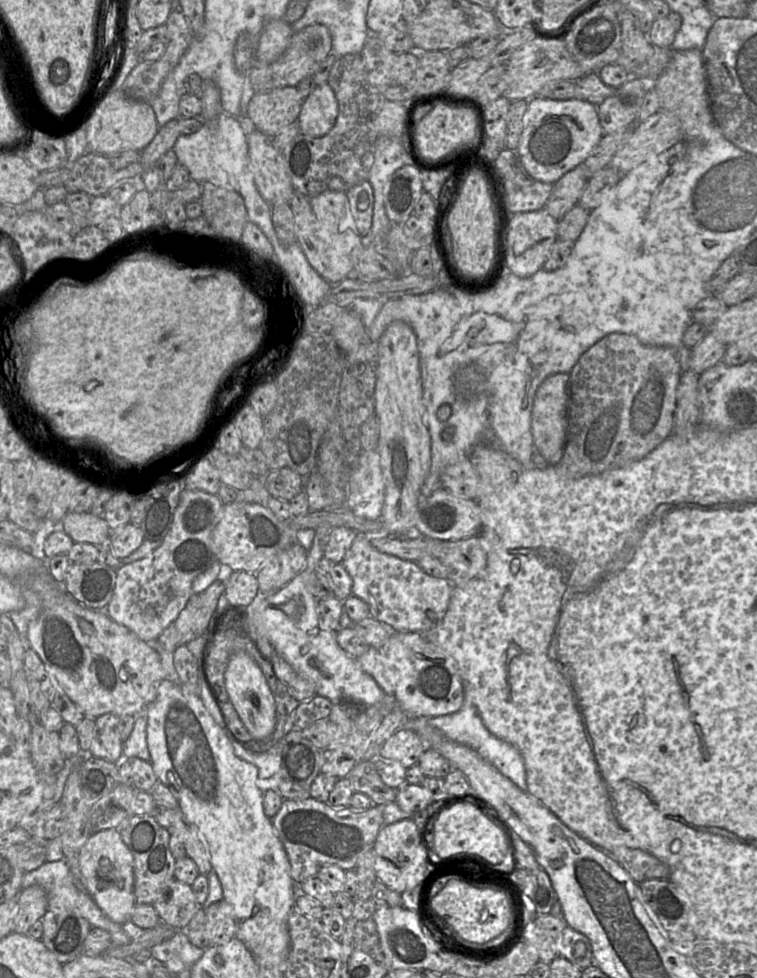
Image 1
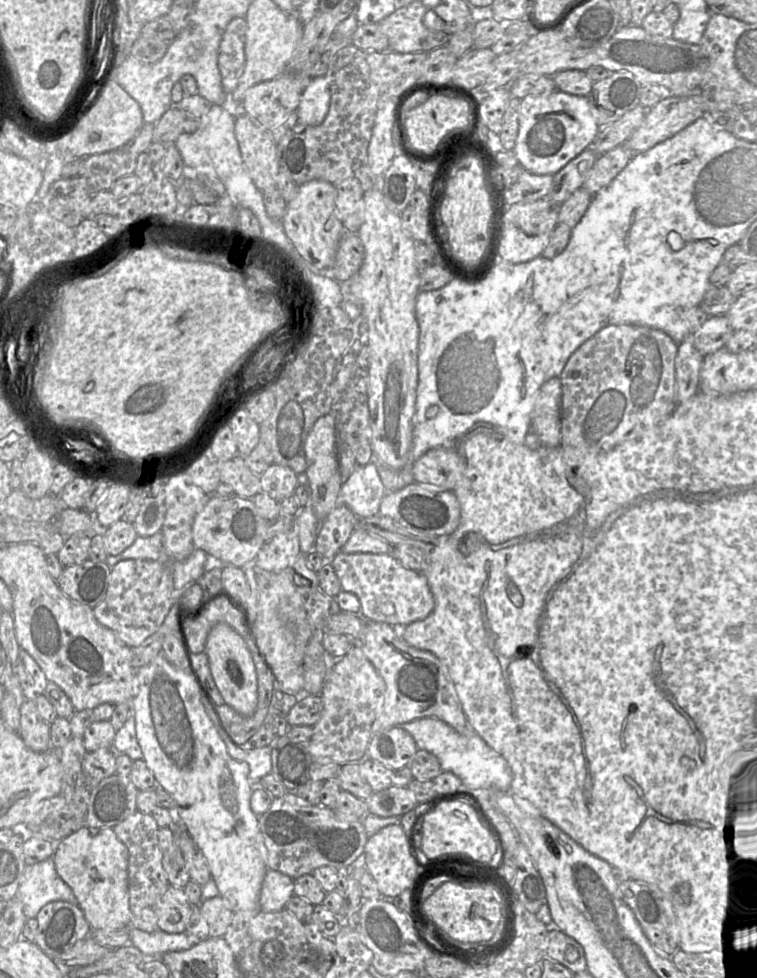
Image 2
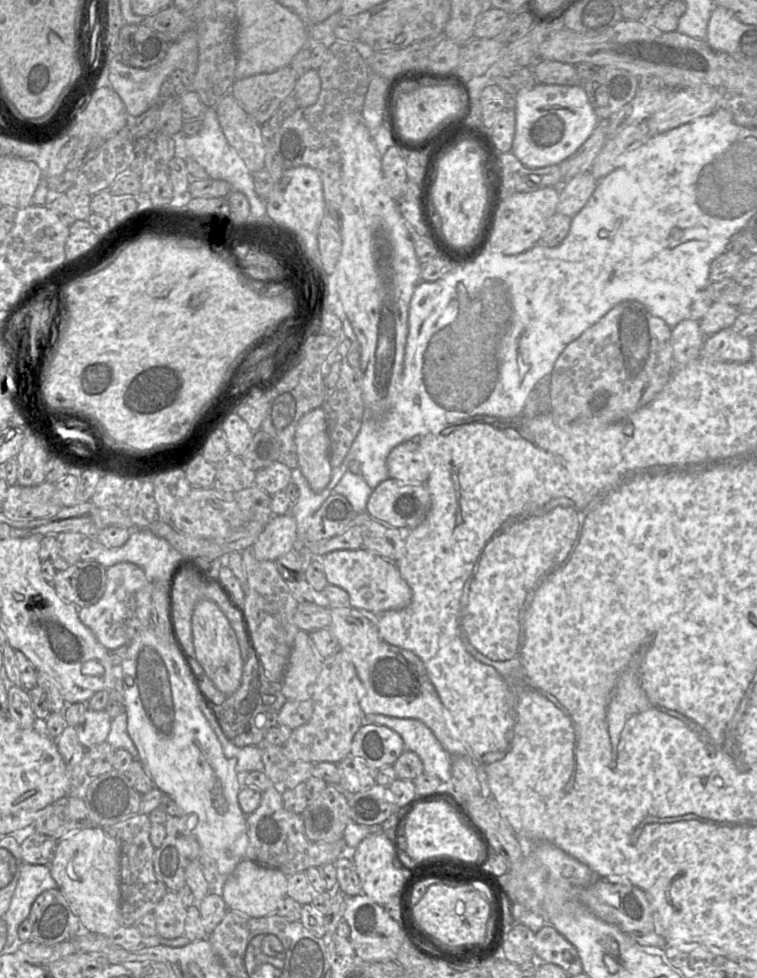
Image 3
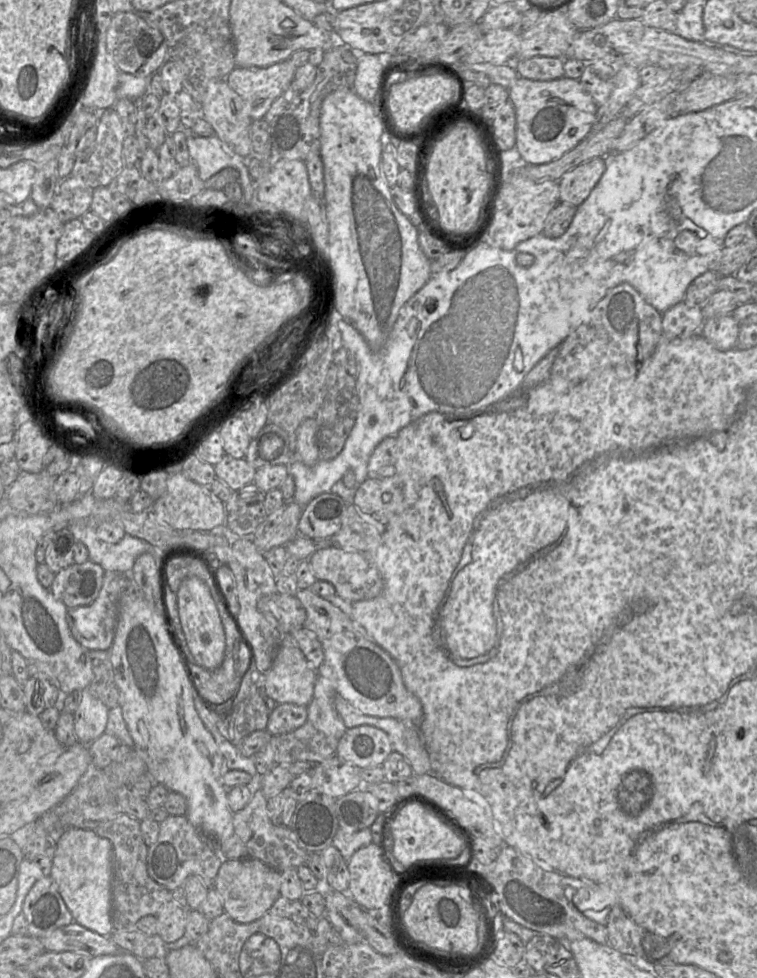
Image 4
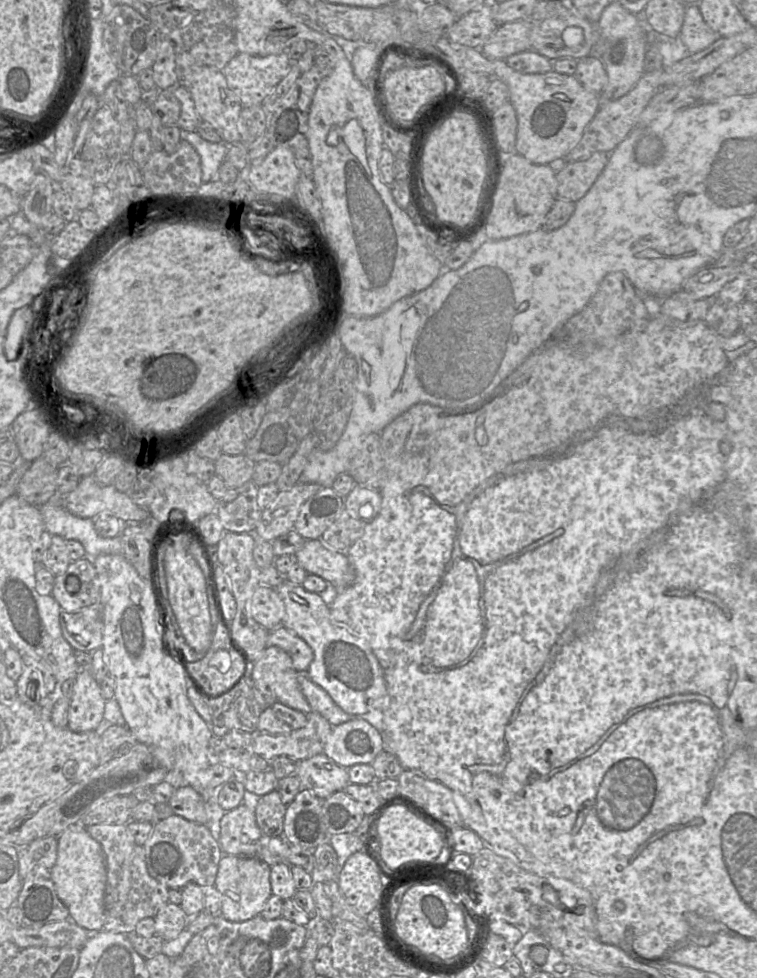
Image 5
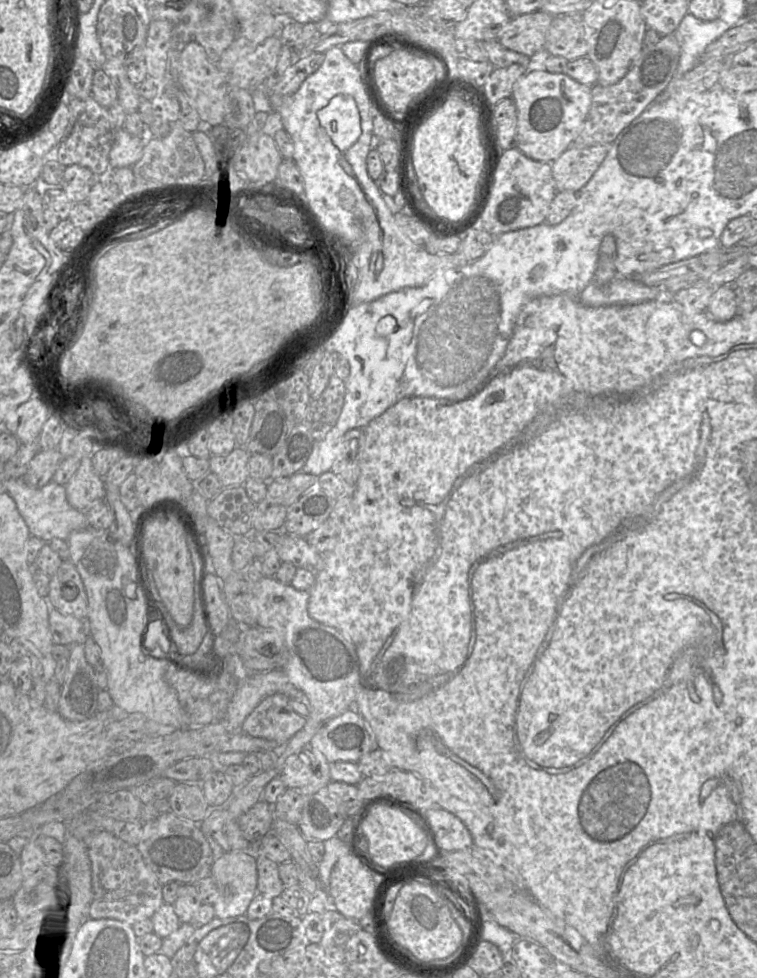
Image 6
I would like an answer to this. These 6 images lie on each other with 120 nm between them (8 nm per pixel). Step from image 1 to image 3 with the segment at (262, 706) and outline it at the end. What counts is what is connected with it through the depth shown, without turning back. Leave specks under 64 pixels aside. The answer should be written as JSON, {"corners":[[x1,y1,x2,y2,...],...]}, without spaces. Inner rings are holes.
{"corners":[[202,599,196,603,193,609,191,630,195,659,220,692,227,697,232,695,241,684,244,660,236,634,228,619,215,602]]}

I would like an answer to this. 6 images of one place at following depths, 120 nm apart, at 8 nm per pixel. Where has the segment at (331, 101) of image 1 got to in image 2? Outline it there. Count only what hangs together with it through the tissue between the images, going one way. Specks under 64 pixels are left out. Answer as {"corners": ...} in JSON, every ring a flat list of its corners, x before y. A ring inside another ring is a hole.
{"corners":[[317,76,303,89,297,108,298,123,310,126,320,125,329,110,330,89,326,76]]}

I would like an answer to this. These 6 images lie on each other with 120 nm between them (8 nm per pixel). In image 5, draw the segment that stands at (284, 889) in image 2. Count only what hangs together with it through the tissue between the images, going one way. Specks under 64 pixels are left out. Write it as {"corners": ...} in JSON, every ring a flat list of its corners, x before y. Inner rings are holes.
{"corners":[[223,854,214,884,221,895,220,915,231,922,242,922,260,915,272,895,270,868,258,858]]}

